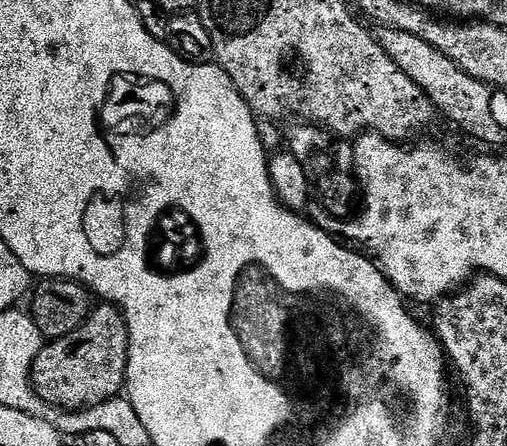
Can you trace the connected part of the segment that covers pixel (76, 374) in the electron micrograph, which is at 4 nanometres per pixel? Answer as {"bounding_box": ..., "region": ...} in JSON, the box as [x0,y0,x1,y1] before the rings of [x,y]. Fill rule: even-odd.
{"bounding_box":[32,302,128,393],"region":[[[101,302],[99,305],[93,306],[87,315],[84,322],[75,324],[71,328],[72,331],[69,335],[64,335],[61,339],[56,339],[45,345],[38,357],[32,362],[32,388],[37,393],[49,393],[48,391],[104,391],[100,393],[120,393],[125,390],[126,384],[124,381],[124,374],[128,368],[128,326],[124,323],[124,315],[121,314],[117,307],[112,306],[110,303]]]}

